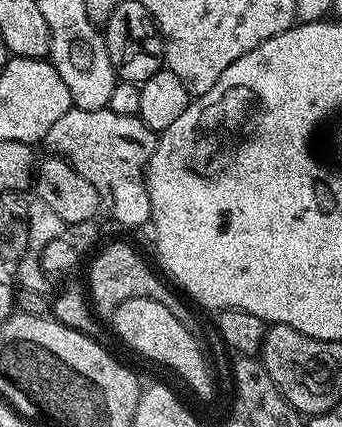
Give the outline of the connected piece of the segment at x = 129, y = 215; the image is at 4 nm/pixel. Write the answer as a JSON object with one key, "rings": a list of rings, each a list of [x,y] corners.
{"rings":[[[70,108],[51,130],[47,130],[43,141],[50,153],[62,156],[99,194],[102,205],[109,207],[109,216],[125,228],[148,225],[151,220],[151,202],[145,189],[145,168],[151,154],[157,149],[158,133],[152,132],[140,116],[115,114],[109,108],[83,110]]]}

